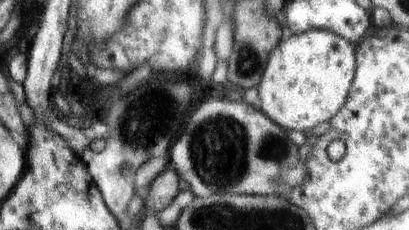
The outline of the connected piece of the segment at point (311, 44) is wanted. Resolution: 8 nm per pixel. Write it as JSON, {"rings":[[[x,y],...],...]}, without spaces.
{"rings":[[[310,29],[298,35],[293,34],[286,41],[280,41],[280,44],[270,51],[266,69],[257,87],[262,113],[270,117],[274,123],[286,127],[286,131],[300,131],[304,134],[324,121],[331,121],[346,103],[354,80],[356,70],[354,51],[355,46],[350,41],[324,29]]]}

